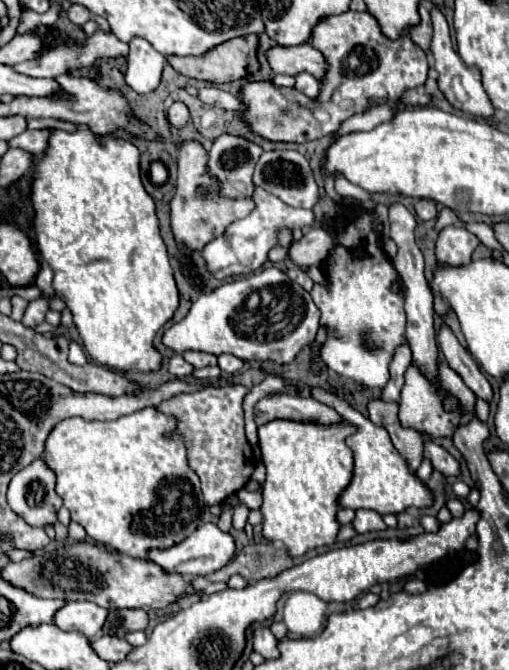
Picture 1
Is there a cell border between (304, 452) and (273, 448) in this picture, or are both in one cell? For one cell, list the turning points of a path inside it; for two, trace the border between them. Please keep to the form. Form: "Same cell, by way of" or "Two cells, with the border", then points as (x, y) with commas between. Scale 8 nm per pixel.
Same cell, by way of (293, 458)

